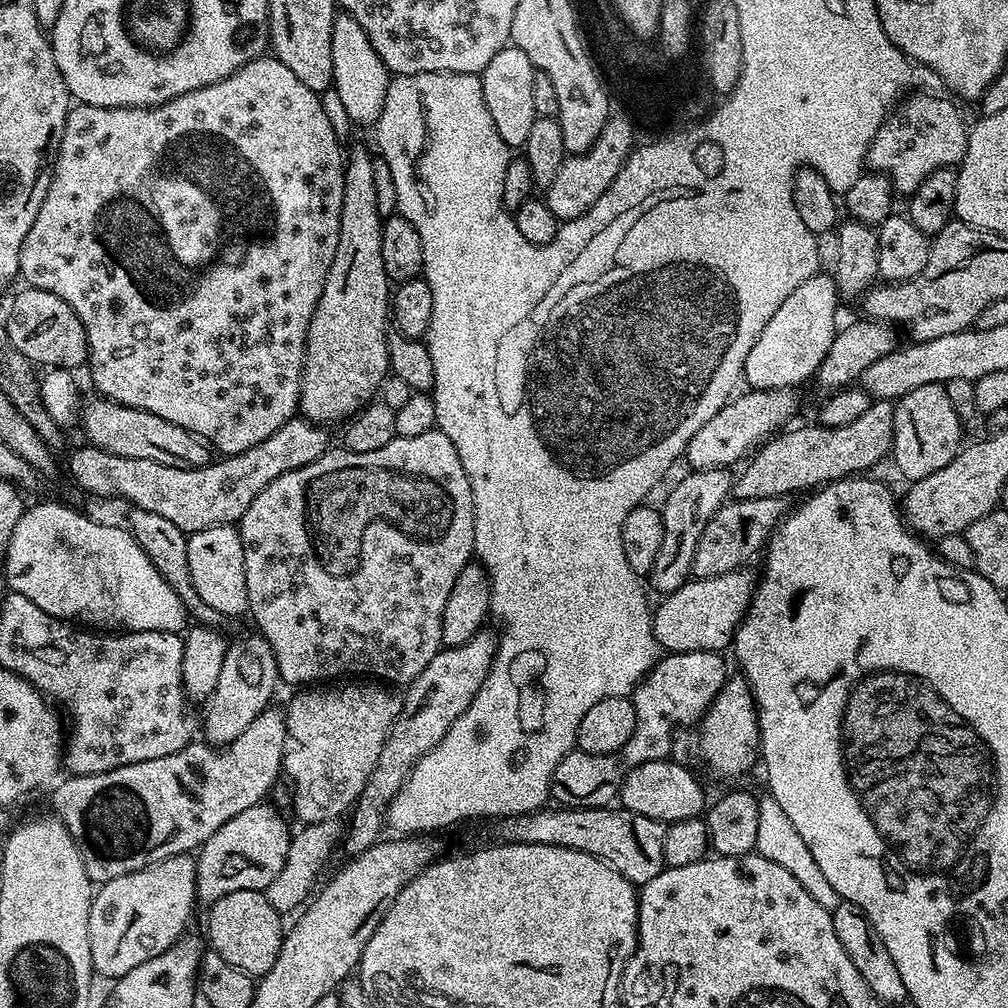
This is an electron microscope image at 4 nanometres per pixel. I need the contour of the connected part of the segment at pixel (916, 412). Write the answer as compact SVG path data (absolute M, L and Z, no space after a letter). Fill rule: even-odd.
M942 384L918 386L918 390L910 390L910 394L895 401L890 456L896 459L896 468L905 476L905 481L926 478L934 474L934 470L942 470L946 462L955 458L962 447L960 429L962 423Z

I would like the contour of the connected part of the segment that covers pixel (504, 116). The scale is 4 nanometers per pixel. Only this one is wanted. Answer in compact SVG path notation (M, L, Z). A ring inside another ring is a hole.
M509 46L494 54L490 66L479 73L482 82L482 98L486 98L486 110L490 110L490 118L494 121L494 130L498 130L498 138L507 144L509 149L523 149L526 138L530 138L530 126L534 126L537 114L534 110L534 74L536 67L526 58L522 50Z

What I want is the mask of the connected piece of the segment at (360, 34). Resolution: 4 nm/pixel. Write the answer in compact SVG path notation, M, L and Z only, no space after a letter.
M337 15L332 31L332 61L334 74L332 88L338 92L346 112L353 125L375 125L377 118L382 114L382 106L386 102L386 90L390 73L382 58L370 46L370 38L366 38L366 30L358 26L358 22L350 15Z

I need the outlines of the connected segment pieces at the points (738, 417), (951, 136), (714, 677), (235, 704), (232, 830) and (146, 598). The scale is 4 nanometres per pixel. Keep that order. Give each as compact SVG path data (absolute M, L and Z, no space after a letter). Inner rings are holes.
M790 388L742 392L733 395L722 406L722 410L718 410L718 414L714 414L714 418L710 418L710 422L706 422L706 426L702 426L694 438L690 438L686 449L689 469L728 468L735 460L743 461L757 445L779 433L789 423L787 420L795 414L796 407L800 404L799 398L795 396L797 393Z
M911 96L884 119L884 125L874 134L866 161L869 169L887 176L893 189L903 194L918 190L934 170L959 165L968 145L966 123L950 101L940 96Z
M674 652L657 659L648 675L638 685L639 695L652 700L635 701L636 721L634 734L617 752L605 756L573 750L554 766L550 796L565 808L603 808L611 805L620 795L624 776L642 762L665 759L672 750L672 731L681 726L696 726L704 719L708 707L722 690L726 679L725 657L719 652Z
M259 634L240 636L233 639L226 650L226 658L222 662L222 670L218 673L218 682L214 685L214 694L203 701L202 736L213 746L223 746L234 742L254 718L261 716L265 708L273 703L272 695L276 692L276 684L281 683L280 671L274 658L274 650L270 650L270 642Z
M268 802L250 806L250 810L242 810L242 814L234 814L226 826L218 826L218 830L210 834L207 842L198 849L197 901L211 906L218 898L234 894L234 890L267 890L286 862L291 841L290 827Z
M36 504L25 507L18 526L8 543L6 554L2 557L4 580L11 591L22 594L46 610L46 614L57 616L68 622L71 616L80 616L79 623L96 630L115 630L125 632L174 632L183 633L186 628L186 609L174 594L174 590L158 574L151 558L138 546L138 542L127 527L115 528L112 524L99 524L64 504Z

